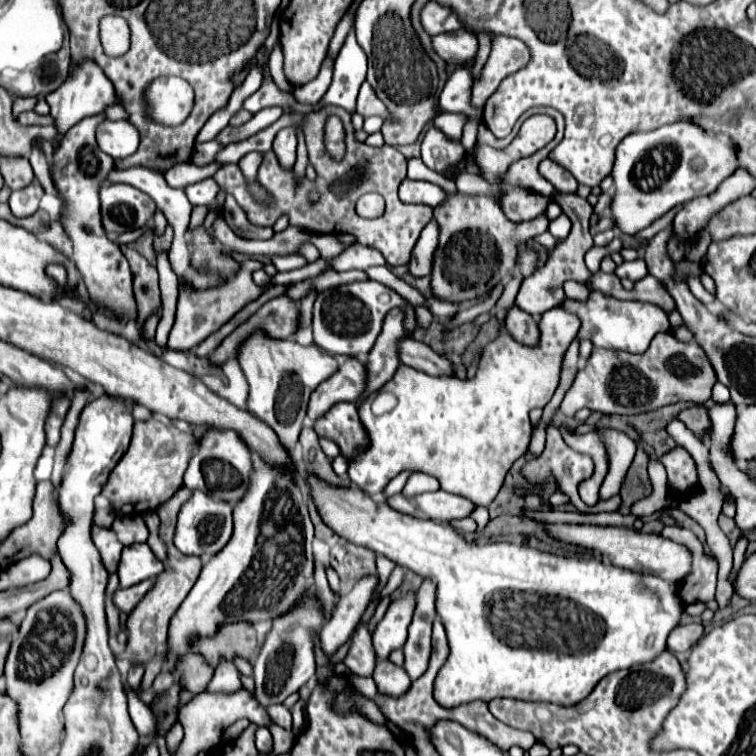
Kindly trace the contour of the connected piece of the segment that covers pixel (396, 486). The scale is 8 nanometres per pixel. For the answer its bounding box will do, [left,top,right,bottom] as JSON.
[383,471,409,501]

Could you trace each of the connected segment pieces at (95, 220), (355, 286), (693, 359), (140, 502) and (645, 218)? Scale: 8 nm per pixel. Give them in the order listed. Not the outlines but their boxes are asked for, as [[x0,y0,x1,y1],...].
[[53,115,135,317],[313,281,405,355],[559,331,717,419],[103,417,195,515],[611,123,735,235]]

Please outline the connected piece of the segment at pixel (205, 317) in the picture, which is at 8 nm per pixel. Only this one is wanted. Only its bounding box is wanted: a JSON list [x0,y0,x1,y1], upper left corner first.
[167,261,265,351]

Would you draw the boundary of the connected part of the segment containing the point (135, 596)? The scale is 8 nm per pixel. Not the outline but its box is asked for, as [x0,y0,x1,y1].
[113,579,155,613]

